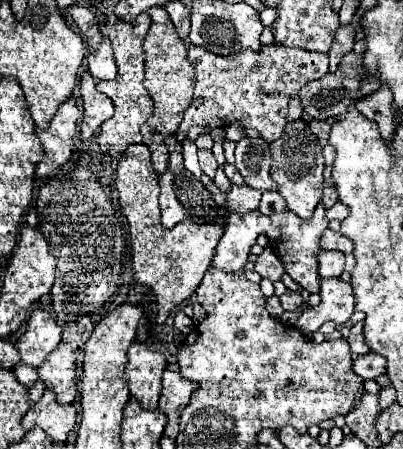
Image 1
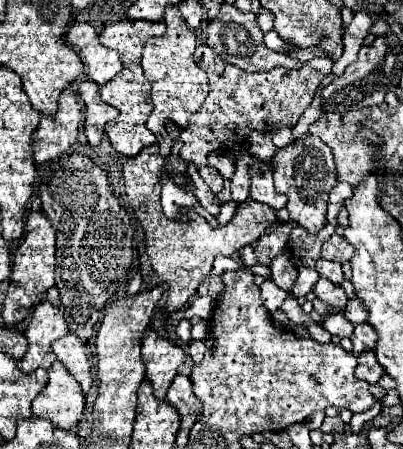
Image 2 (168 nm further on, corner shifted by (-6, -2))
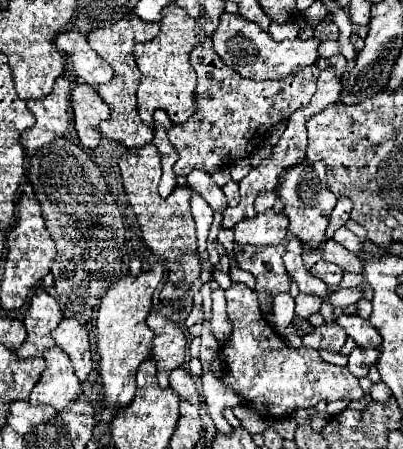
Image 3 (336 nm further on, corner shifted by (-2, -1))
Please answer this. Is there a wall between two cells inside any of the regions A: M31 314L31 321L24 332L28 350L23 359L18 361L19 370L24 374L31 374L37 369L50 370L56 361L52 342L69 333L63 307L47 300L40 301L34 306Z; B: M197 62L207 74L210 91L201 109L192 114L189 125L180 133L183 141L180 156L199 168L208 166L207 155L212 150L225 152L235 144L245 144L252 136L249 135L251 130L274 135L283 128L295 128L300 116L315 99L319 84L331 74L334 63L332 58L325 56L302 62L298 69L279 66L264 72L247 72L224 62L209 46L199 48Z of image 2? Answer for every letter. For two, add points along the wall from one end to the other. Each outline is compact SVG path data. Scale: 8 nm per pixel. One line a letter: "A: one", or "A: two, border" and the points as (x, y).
A: one
B: one

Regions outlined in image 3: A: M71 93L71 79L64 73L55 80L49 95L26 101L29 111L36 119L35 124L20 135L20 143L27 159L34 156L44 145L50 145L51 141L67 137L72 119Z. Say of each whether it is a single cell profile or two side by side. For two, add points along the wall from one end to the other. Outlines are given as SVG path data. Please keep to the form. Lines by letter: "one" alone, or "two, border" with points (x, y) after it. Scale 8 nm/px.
A: one

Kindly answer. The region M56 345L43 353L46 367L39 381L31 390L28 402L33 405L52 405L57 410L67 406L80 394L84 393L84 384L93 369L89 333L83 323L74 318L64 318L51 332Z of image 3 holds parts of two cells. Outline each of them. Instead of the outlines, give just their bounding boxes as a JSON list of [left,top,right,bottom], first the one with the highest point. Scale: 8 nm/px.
[[51,318,93,384],[28,345,84,410]]

